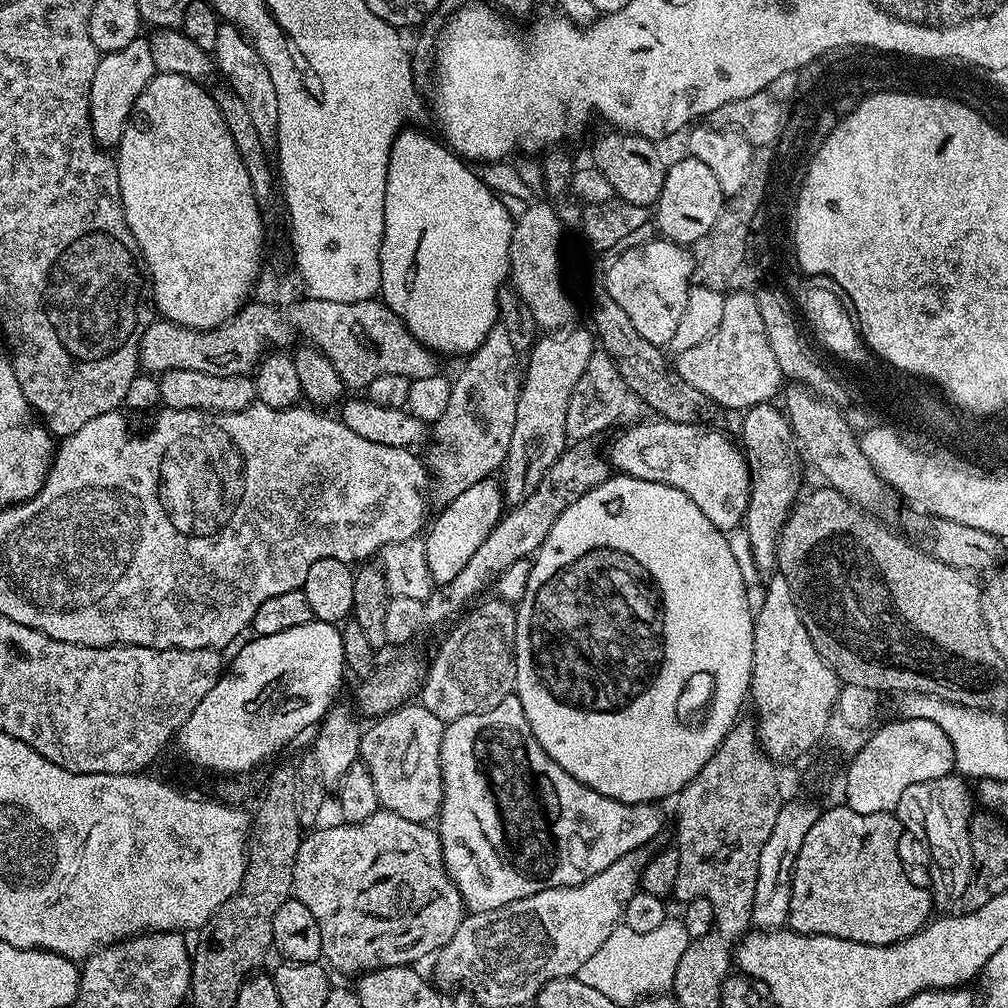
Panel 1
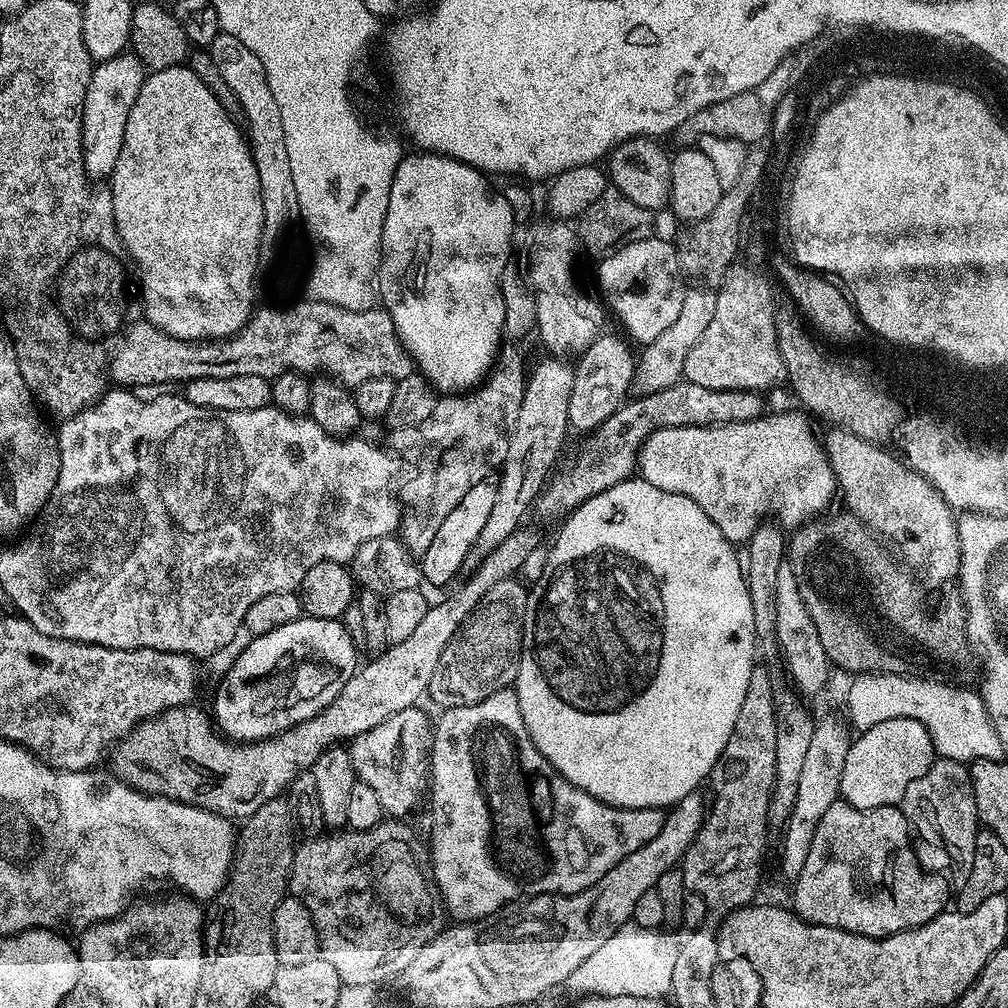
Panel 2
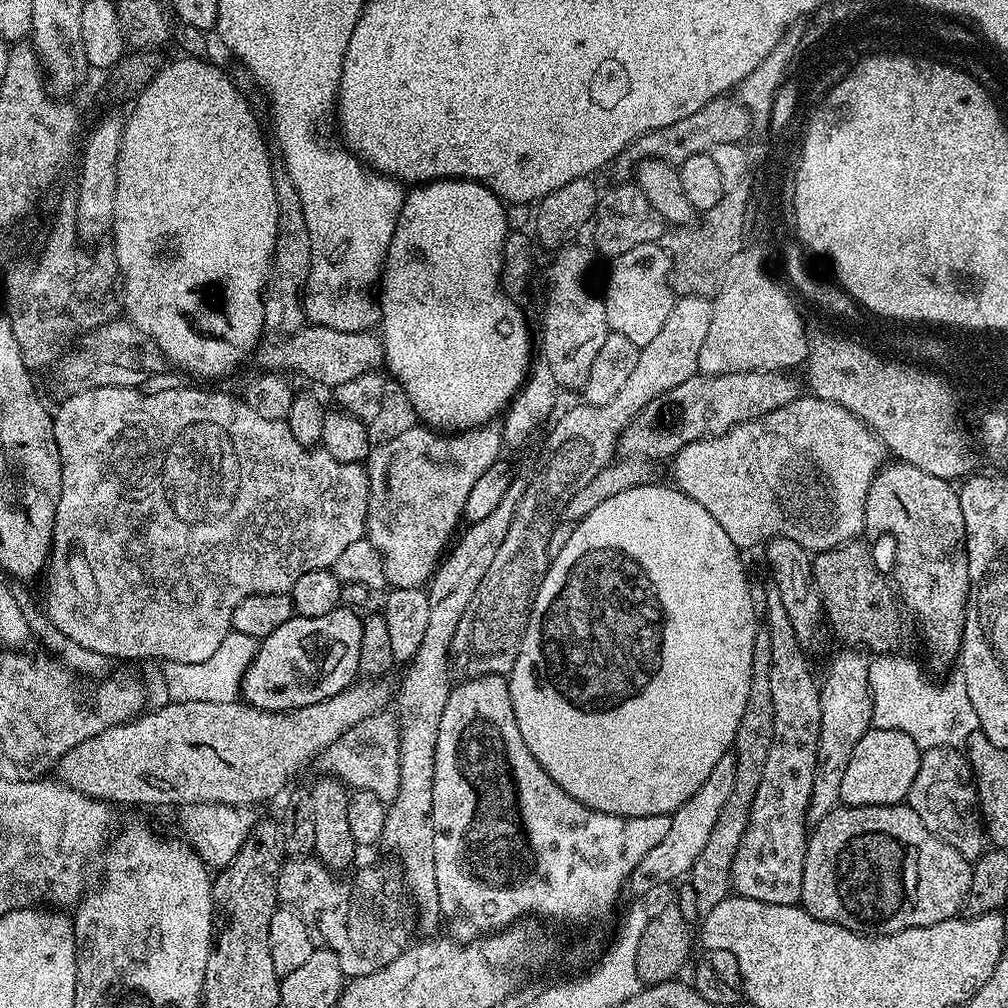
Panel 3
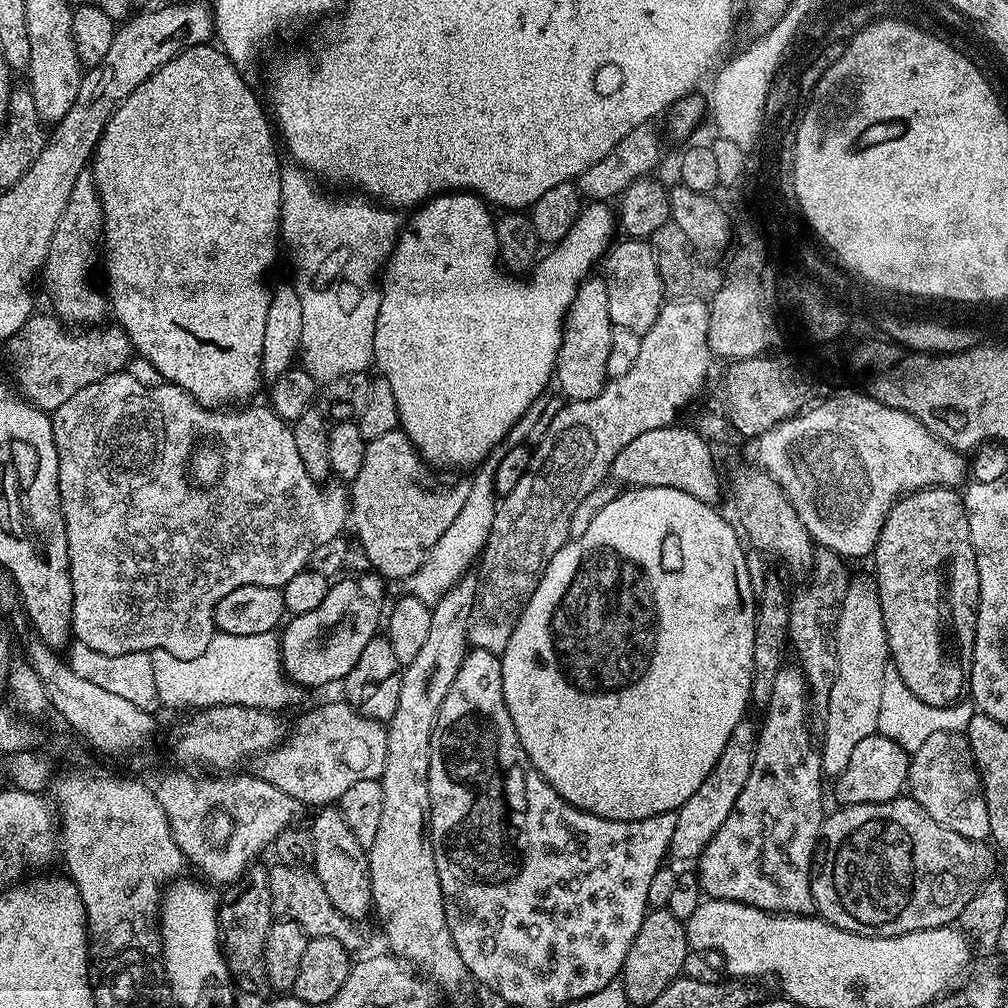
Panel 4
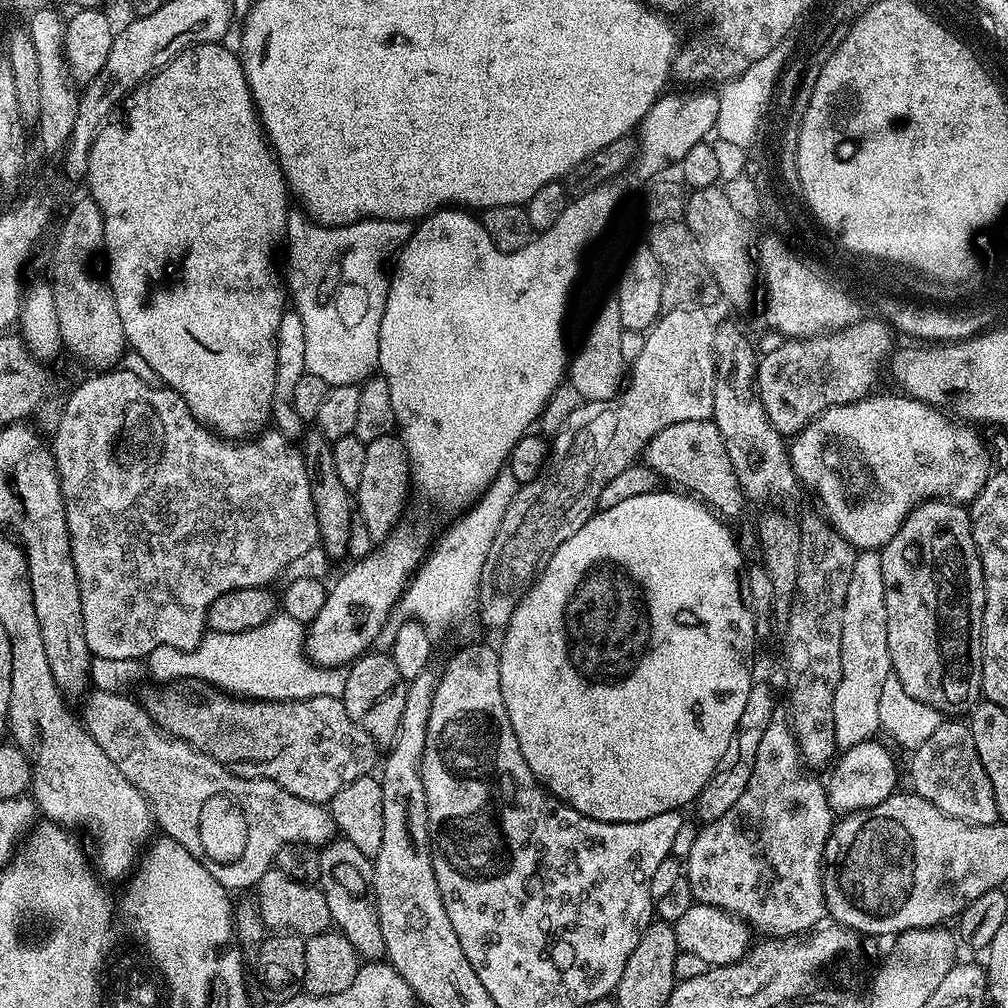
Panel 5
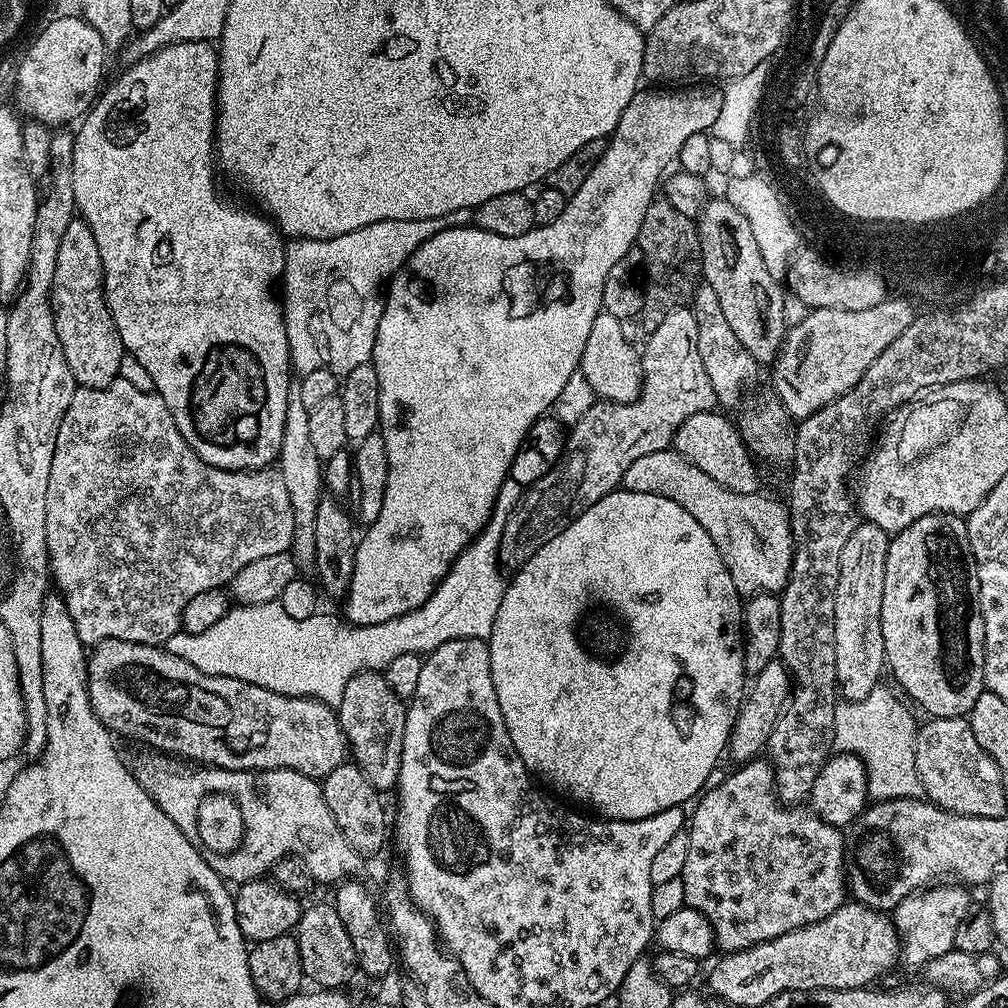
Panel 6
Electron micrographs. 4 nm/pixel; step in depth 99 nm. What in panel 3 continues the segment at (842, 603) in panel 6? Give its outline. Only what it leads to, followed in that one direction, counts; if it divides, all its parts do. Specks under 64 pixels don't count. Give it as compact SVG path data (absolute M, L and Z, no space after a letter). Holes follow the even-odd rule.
M860 650L840 651L844 652L833 658L828 677L820 684L822 726L818 738L814 786L808 807L808 823L812 826L826 818L826 814L830 814L841 803L842 774L846 770L846 762L850 762L854 746L858 746L868 729L873 727L871 688L867 680L869 657Z

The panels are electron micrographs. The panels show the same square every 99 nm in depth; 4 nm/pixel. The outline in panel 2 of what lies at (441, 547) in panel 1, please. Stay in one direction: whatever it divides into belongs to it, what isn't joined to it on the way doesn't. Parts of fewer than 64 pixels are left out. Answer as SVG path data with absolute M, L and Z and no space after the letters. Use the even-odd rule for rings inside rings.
M492 478L472 484L462 497L462 502L458 502L458 506L454 506L454 510L450 510L450 515L442 521L442 527L438 529L438 534L434 534L426 554L418 560L425 585L433 584L440 588L459 574L464 563L469 563L474 542L478 542L478 534L482 534L482 526L486 526L490 510L494 507L494 497L498 495L496 485L497 481Z

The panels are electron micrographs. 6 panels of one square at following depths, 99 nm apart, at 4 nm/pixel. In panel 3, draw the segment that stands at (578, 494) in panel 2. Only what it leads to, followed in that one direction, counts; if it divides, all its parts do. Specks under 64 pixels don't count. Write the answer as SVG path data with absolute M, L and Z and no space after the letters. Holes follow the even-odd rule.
M731 372L730 374L718 374L717 376L697 374L686 378L686 382L681 382L679 386L674 386L674 390L651 400L622 430L618 452L624 458L651 458L650 456L665 456L665 458L668 458L690 442L704 440L707 436L726 434L731 428L742 422L762 418L766 414L794 402L801 394L801 381L799 384L792 377L792 374L785 374L784 372Z

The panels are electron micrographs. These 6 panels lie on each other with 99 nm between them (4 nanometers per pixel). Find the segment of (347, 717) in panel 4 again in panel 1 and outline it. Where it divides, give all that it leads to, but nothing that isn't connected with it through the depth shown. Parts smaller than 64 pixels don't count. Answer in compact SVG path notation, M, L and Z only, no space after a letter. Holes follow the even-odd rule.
M405 702L392 712L387 712L385 716L373 719L371 724L372 728L365 727L360 738L360 760L368 767L370 774L374 778L374 790L378 790L380 808L385 812L398 814L402 818L410 818L410 822L428 824L435 821L440 815L440 807L444 797L444 779L440 769L440 751L442 750L442 738L444 737L444 729L446 727L445 721L440 720L438 714L430 714L430 710L426 710L426 706L422 702Z

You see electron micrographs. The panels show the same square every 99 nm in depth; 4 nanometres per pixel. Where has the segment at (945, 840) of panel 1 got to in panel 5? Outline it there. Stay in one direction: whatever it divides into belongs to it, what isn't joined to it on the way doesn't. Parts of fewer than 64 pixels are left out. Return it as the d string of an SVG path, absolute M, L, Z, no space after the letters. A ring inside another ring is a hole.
M959 719L949 720L952 720L949 724L941 722L930 738L911 753L911 787L916 795L938 806L942 814L950 814L950 818L964 820L967 824L997 823L994 786L990 786L990 778L978 758L972 729L967 723L959 724L956 721Z

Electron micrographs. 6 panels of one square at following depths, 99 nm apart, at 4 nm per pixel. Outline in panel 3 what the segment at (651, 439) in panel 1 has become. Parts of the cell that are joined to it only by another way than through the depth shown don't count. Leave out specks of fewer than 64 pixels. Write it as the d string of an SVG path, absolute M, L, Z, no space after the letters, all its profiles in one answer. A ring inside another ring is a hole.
M801 394L794 402L782 406L762 418L742 422L731 428L726 434L707 436L704 440L695 440L682 446L671 457L670 463L672 463L672 476L676 479L673 480L675 487L690 498L694 498L694 502L698 502L702 506L702 510L707 510L710 518L714 518L714 522L718 522L718 526L722 526L722 530L726 530L726 534L730 534L730 542L734 542L737 548L747 550L747 548L754 547L755 544L762 543L761 545L763 545L773 538L783 538L798 542L809 553L815 554L855 540L865 531L866 494L870 490L877 472L886 463L886 449L884 443L876 437L876 433L854 414L850 414L850 410L846 410L834 402L826 402L811 394Z

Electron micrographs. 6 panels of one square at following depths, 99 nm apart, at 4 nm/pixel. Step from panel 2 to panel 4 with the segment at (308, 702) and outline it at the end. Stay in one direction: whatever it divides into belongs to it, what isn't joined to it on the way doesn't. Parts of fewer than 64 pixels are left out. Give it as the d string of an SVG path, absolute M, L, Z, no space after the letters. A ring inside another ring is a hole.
M371 575L360 576L357 580L337 579L329 587L326 598L322 598L322 603L310 610L310 614L292 616L283 625L280 636L280 663L285 677L291 683L305 689L320 688L331 680L343 681L344 677L350 674L366 642L378 635L379 628L376 627L379 624L381 627L382 613L385 611L385 581L379 575Z

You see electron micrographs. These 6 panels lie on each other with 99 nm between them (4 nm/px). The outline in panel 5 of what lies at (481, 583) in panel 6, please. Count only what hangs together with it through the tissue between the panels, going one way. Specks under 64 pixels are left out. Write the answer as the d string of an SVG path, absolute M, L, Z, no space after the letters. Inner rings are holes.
M505 466L492 479L490 486L479 500L461 515L464 517L454 521L445 530L440 545L427 553L424 563L420 565L416 575L405 588L404 595L388 615L388 620L382 626L375 642L377 649L391 649L394 638L398 638L398 630L402 630L402 626L409 621L416 621L436 633L448 632L451 628L464 628L475 616L477 619L482 562L486 562L486 554L502 522L502 514L506 514L510 502L514 502L519 489L519 482ZM274 614L264 623L241 632L209 631L191 650L158 646L158 650L148 655L146 664L160 682L181 678L205 680L225 691L259 700L343 697L346 675L343 667L321 667L313 662L306 651L305 625L283 614Z

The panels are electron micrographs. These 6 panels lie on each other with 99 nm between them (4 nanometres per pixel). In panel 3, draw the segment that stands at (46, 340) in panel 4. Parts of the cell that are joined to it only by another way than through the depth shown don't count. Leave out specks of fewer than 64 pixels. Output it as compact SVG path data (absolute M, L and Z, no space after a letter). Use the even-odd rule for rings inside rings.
M117 318L85 335L80 349L61 366L64 392L85 392L99 388L140 388L151 376L165 371L166 361L158 346L143 336L127 319Z

